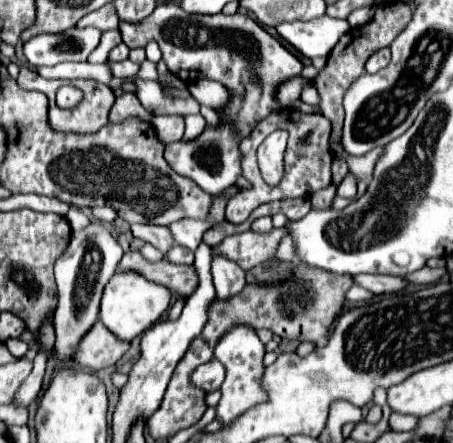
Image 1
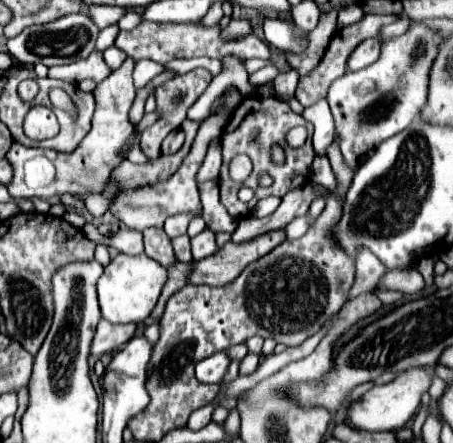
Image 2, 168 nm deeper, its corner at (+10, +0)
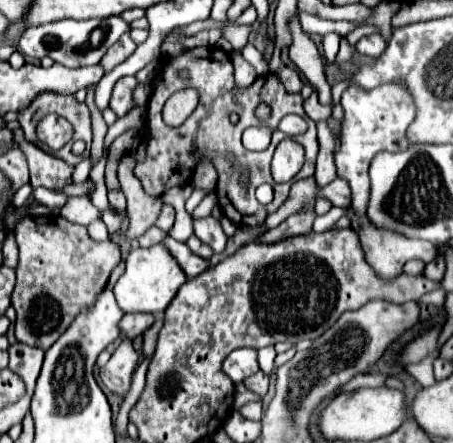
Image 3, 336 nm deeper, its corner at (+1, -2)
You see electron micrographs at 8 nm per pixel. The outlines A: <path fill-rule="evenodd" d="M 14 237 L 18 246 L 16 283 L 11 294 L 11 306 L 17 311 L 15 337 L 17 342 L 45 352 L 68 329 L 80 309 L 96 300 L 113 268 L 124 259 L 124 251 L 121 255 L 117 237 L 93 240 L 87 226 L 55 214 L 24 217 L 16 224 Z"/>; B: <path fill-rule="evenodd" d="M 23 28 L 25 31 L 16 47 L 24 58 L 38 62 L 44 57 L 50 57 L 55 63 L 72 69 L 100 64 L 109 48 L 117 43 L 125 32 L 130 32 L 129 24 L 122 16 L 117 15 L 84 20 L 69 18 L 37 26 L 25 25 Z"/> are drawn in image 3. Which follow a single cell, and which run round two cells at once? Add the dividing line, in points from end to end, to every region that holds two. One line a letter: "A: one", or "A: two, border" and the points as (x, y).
A: one
B: one

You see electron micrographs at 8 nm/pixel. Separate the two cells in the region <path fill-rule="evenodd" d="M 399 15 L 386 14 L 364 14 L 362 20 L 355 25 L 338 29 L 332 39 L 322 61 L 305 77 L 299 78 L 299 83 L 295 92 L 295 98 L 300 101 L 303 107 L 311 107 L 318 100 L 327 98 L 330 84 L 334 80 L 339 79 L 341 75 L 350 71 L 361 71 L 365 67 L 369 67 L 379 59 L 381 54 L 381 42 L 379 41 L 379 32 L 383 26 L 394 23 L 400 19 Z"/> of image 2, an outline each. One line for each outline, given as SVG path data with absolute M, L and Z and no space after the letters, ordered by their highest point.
M364 14L362 20L359 20L355 25L338 29L335 35L332 36L330 44L328 44L324 56L322 56L322 61L320 61L318 66L316 66L310 74L299 78L295 98L298 99L305 108L315 105L315 103L322 98L327 98L330 84L334 82L334 80L339 79L344 73L347 73L347 62L350 54L353 54L353 51L355 51L356 46L359 45L361 41L364 41L364 39L379 38L381 28L400 19L398 16L399 15L392 14Z
M368 38L361 41L356 46L353 54L347 62L347 70L361 71L365 67L369 67L379 59L381 54L381 42L379 38Z

